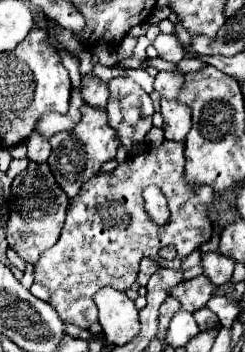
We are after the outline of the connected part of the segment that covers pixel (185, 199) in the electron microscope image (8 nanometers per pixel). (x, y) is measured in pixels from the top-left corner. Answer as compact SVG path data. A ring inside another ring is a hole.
M164 141L160 147L148 147L136 157L126 159L126 163L118 165L112 173L96 175L80 189L70 201L66 225L58 243L42 253L40 261L34 265L34 281L50 291L50 305L66 323L88 329L98 321L94 305L94 293L98 289L130 289L144 257L154 259L162 267L180 267L194 249L210 239L212 227L208 213L212 195L210 187L194 191L186 185L184 143ZM148 185L158 185L168 199L172 221L164 227L156 227L144 211L142 191ZM164 245L176 247L178 255L174 261L166 261L158 255Z

